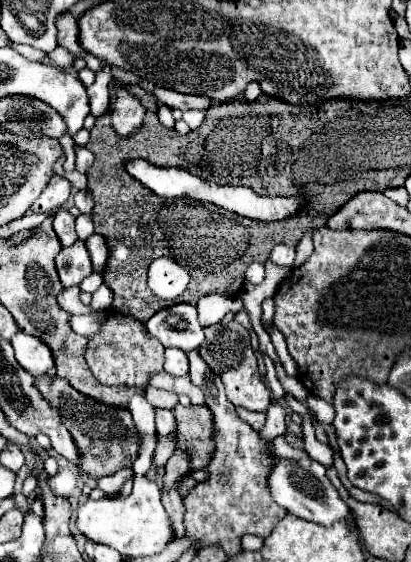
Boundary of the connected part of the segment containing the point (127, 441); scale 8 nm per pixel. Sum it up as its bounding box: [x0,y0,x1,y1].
[35,373,141,479]

